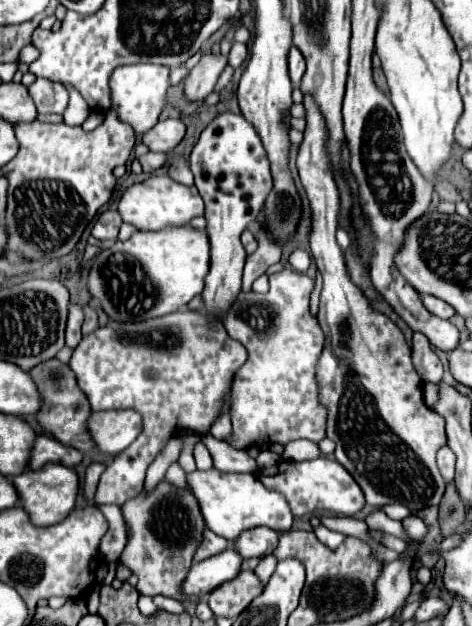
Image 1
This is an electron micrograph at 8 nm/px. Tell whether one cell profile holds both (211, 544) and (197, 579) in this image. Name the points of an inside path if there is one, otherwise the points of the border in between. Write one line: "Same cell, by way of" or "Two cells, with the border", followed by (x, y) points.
Two cells, with the border (194, 562), (204, 561), (206, 558), (211, 558), (216, 554), (220, 554), (220, 552), (227, 550), (229, 547)

